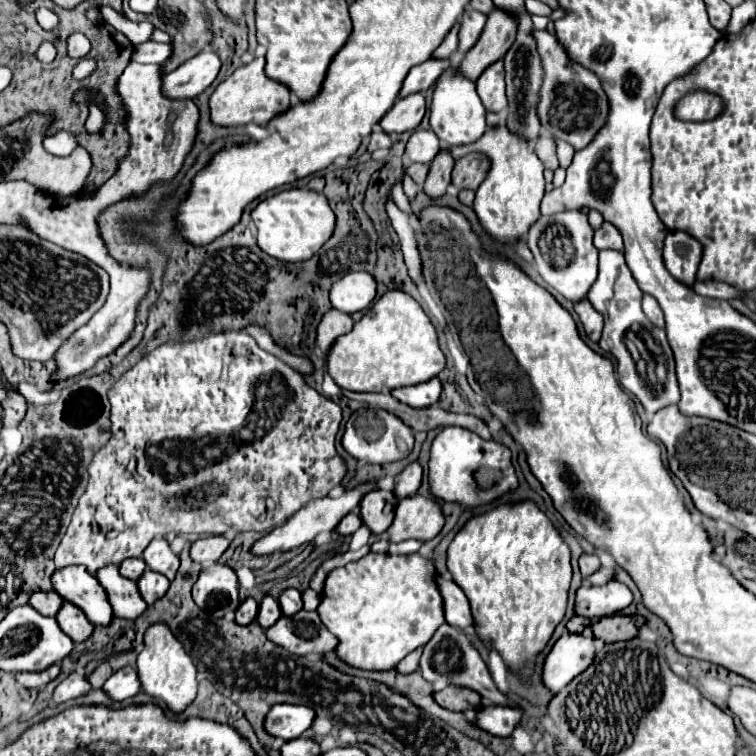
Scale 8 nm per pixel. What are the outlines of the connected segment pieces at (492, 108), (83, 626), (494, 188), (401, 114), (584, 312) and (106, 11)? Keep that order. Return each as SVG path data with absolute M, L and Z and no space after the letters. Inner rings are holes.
M498 61L496 65L490 65L476 81L476 91L490 113L500 113L506 109L506 83L504 83L504 65Z
M64 601L64 607L58 611L56 615L56 621L60 625L60 629L74 641L74 643L82 643L86 641L92 631L94 631L94 625L88 623L84 611L80 611L76 605Z
M502 125L488 129L476 143L472 143L472 147L450 147L448 151L454 149L458 151L458 155L452 153L454 159L472 151L484 151L492 159L492 171L488 173L488 179L482 183L482 187L476 191L474 199L474 213L482 229L496 243L502 245L526 241L526 233L540 217L540 201L544 195L544 165L540 163L540 159L536 159L532 147L518 135L506 131L506 127Z
M412 93L404 99L398 99L392 109L382 117L380 127L392 135L392 133L404 133L414 131L426 113L426 99L424 93Z
M584 299L584 303L576 303L574 305L574 311L578 313L588 339L594 341L594 343L598 343L598 339L602 335L602 327L604 327L602 315L596 313L596 309L592 309L592 305L588 303L588 299Z
M102 7L102 17L106 23L114 25L118 31L126 33L126 37L132 41L132 45L140 45L140 43L146 43L152 39L152 31L154 31L154 25L150 21L142 21L142 23L134 23L122 15L118 15L116 11L112 11L110 7Z

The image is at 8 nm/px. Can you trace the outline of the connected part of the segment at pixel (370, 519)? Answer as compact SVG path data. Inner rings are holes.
M374 489L360 501L360 517L372 533L384 533L394 519L396 495L392 491Z

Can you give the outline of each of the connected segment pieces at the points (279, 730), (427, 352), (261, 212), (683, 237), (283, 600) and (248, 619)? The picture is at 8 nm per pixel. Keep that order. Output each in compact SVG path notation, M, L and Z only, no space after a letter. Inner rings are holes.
M272 705L264 719L264 729L272 737L292 741L306 733L314 721L314 711L304 705Z
M388 291L384 293L366 313L364 317L354 325L354 329L342 337L338 337L328 355L326 355L326 373L332 377L332 381L346 391L358 391L358 393L370 393L370 391L392 391L396 387L406 385L418 385L420 381L428 381L436 377L446 367L446 357L438 347L436 329L430 323L428 315L422 311L422 307L404 291Z
M286 189L286 191L280 191L276 195L270 195L266 197L264 201L258 203L258 207L252 211L252 221L256 225L256 229L260 229L256 233L256 243L258 247L268 253L270 257L278 259L278 261L306 261L310 259L332 235L334 231L334 223L336 223L336 217L326 201L326 197L322 193L316 193L312 189Z
M668 233L664 243L664 263L670 273L680 273L680 281L692 285L702 259L702 245L688 233Z
M286 589L286 591L282 591L278 603L280 603L282 615L290 617L302 609L302 593L298 589Z
M248 597L244 603L240 603L240 607L236 609L236 623L238 625L250 625L258 615L258 601Z

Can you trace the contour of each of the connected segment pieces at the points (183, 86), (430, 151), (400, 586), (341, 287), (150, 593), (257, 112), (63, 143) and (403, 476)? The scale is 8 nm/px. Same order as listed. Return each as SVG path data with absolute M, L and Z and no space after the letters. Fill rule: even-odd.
M206 49L164 77L164 93L170 99L194 99L214 83L220 65L220 57Z
M416 129L404 149L404 159L414 161L414 163L430 163L440 151L440 141L436 139L436 135L432 135L432 129L422 131Z
M368 553L362 559L334 569L324 585L318 615L332 635L336 635L336 655L340 661L362 671L388 671L394 669L410 651L428 643L436 627L444 623L444 609L440 593L434 583L434 563L414 555L382 555Z
M368 271L348 273L336 281L330 289L330 301L334 309L344 313L356 313L366 309L376 297L376 279Z
M146 569L144 575L138 579L138 589L140 589L140 593L142 593L142 597L144 597L144 601L148 605L152 605L160 597L164 597L166 591L168 591L168 587L170 587L170 581L164 575L154 573L150 569Z
M256 57L252 63L238 67L226 81L222 81L210 95L210 121L220 127L242 127L248 123L268 125L276 115L290 109L290 91L264 75L264 57Z
M62 131L62 133L56 133L54 137L44 139L44 147L48 149L50 155L70 155L72 149L78 147L78 143L76 143L76 135Z
M418 461L410 463L400 475L396 475L396 487L394 487L394 493L398 497L408 497L408 495L414 495L416 489L420 487L420 481L422 481L422 467Z

